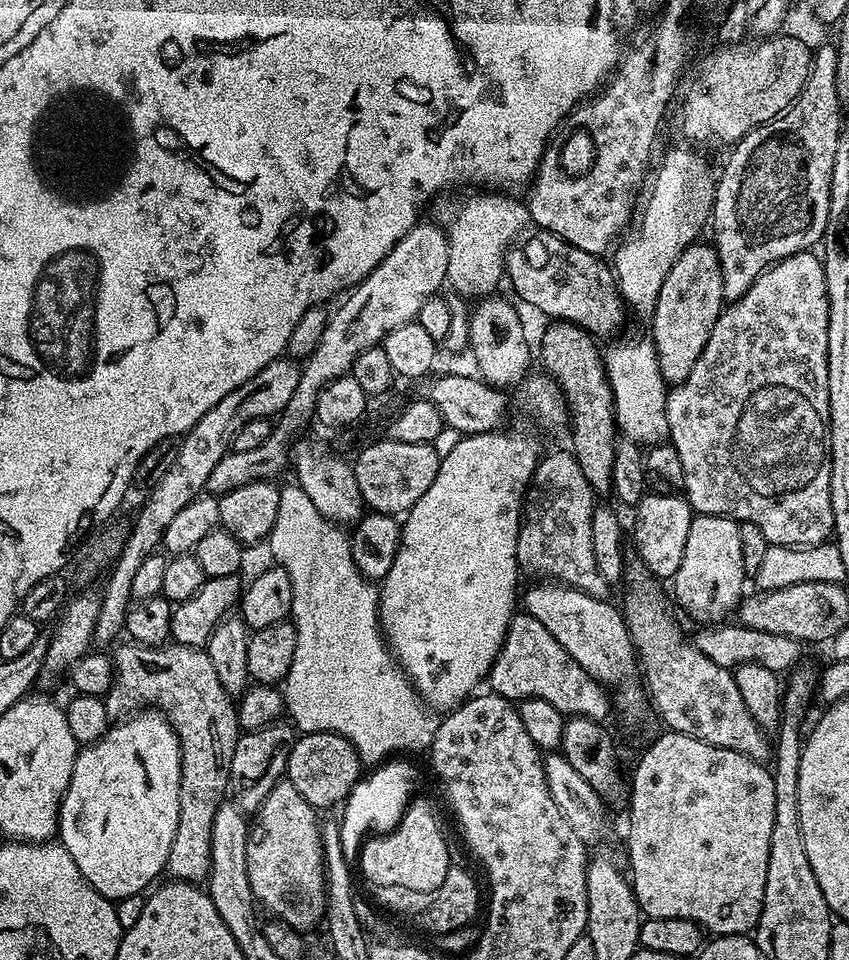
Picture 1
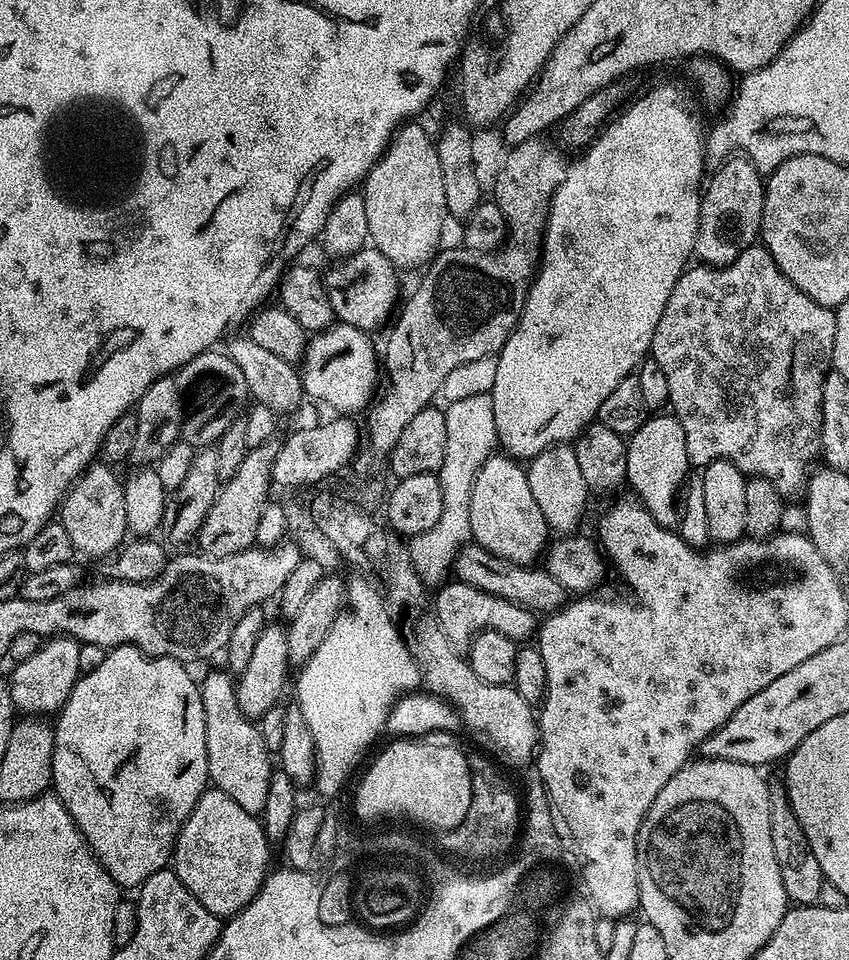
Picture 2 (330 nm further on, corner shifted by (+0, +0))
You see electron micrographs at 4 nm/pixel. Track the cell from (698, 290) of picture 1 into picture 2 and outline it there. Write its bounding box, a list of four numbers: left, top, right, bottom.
[695,154,765,266]

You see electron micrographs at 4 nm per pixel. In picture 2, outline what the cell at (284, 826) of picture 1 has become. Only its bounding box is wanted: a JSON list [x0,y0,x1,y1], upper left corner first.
[198,671,274,814]

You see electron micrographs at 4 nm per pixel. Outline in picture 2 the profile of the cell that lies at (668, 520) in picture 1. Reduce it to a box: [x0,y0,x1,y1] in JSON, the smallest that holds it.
[627,415,690,529]

